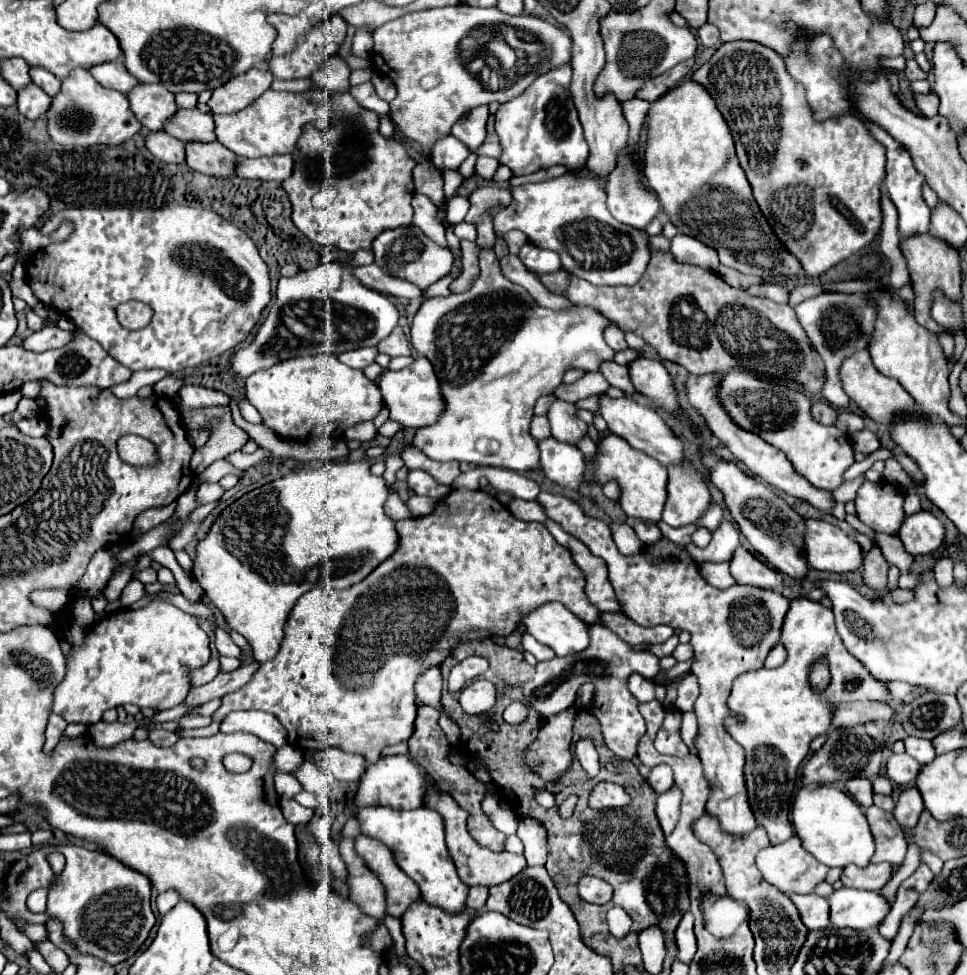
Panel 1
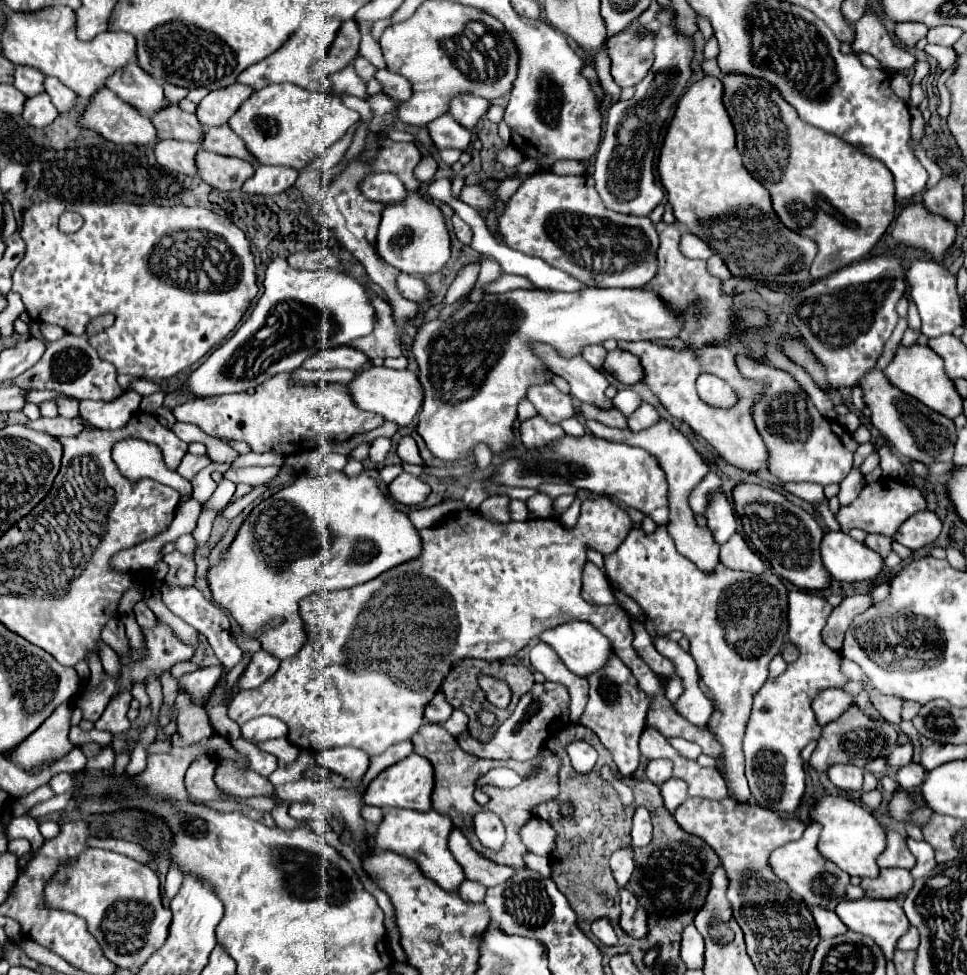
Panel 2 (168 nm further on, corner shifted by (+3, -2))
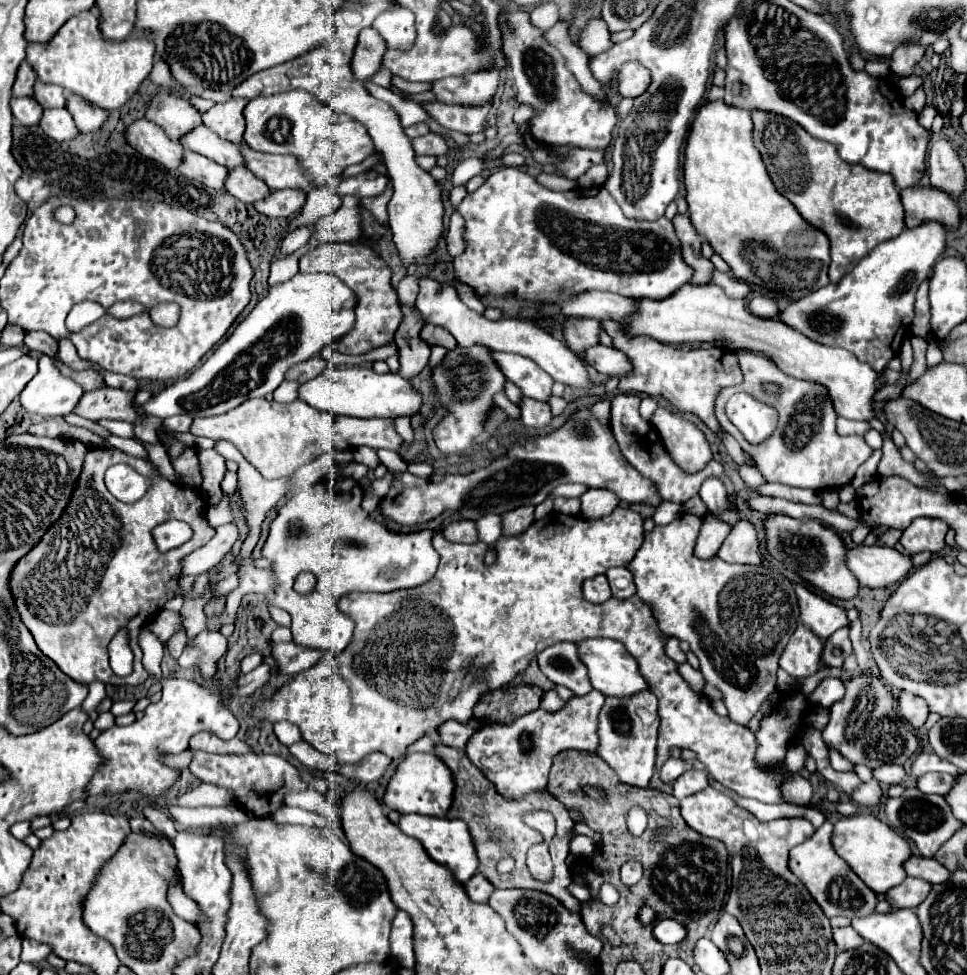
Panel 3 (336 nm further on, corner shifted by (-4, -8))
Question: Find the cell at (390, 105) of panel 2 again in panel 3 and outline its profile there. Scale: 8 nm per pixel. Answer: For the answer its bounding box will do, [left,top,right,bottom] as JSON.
[422,102,490,136]

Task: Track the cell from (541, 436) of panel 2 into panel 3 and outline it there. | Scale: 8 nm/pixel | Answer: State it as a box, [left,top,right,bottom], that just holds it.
[520,398,552,430]

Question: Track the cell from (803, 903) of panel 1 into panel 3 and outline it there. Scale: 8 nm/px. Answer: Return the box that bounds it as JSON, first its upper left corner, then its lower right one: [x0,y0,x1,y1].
[834,926,864,950]

